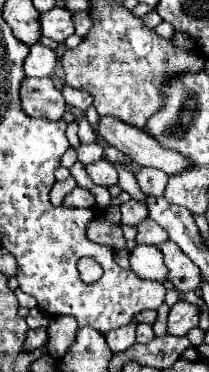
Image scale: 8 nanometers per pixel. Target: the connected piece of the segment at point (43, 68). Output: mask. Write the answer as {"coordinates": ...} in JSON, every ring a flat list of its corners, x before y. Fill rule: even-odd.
{"coordinates":[[32,44,30,54,24,60,24,76,26,78,52,76,56,62,58,62,58,56,54,54,54,50,50,50,50,48,42,46,42,44]]}

